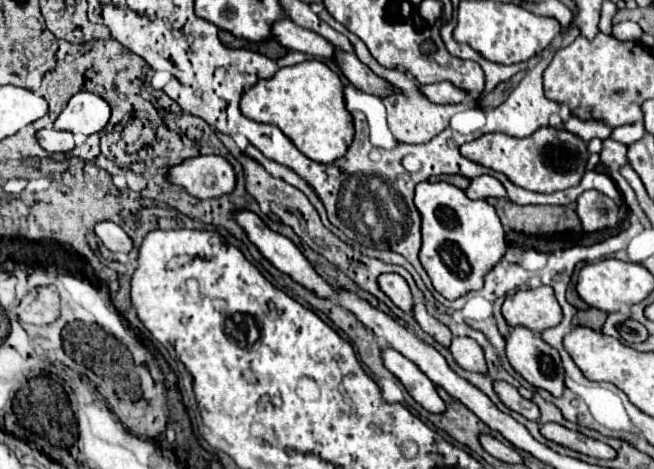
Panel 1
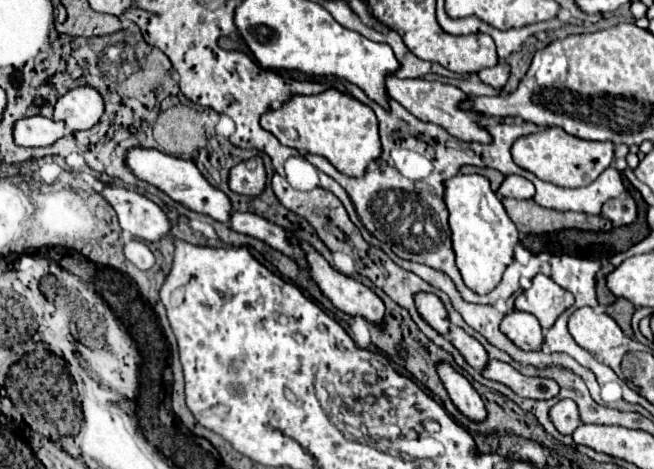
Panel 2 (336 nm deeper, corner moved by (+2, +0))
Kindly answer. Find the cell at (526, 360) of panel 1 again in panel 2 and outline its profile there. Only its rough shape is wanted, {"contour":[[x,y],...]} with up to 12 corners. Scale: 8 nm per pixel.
{"contour":[[510,312],[500,330],[526,352],[540,350],[544,338],[528,312]]}

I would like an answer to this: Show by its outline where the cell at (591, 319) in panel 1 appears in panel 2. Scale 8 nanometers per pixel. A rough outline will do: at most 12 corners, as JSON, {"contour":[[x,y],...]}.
{"contour":[[618,298],[606,314],[618,322],[626,336],[632,336],[630,318],[634,306]]}

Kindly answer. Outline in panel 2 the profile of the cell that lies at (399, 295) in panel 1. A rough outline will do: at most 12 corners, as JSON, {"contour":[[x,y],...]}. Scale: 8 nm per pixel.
{"contour":[[414,294],[418,314],[442,336],[448,316],[438,296]]}

